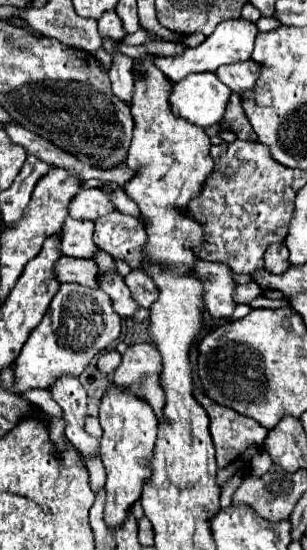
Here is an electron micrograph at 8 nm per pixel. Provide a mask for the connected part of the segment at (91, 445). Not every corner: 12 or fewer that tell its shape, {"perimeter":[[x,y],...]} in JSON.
{"perimeter":[[58,377],[48,389],[62,407],[66,437],[82,459],[98,451],[84,433],[86,391],[78,377]]}

